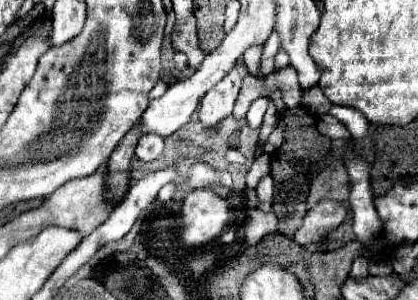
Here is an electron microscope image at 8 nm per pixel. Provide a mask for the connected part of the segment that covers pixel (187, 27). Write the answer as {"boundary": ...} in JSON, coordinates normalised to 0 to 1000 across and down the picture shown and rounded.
{"boundary":[[[455,53],[450,67],[440,67],[440,80],[416,80],[411,100],[411,153],[426,173],[440,173],[450,187],[450,220],[455,227],[474,227],[478,207],[488,200],[488,173],[474,153],[474,127],[469,127],[469,60]]]}

